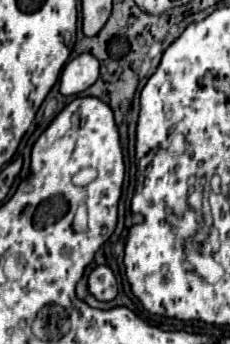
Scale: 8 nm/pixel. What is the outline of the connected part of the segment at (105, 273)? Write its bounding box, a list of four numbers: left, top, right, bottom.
[88,266,116,300]

